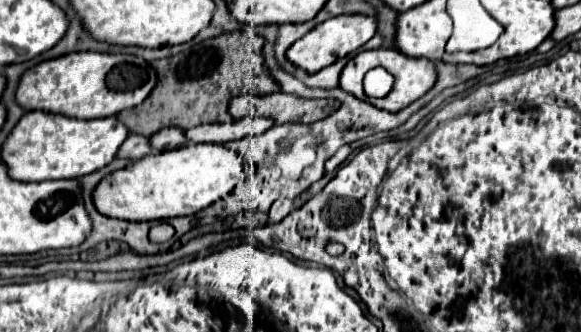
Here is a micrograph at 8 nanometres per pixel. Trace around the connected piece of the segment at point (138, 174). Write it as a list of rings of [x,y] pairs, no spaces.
[[[183,145],[173,151],[149,153],[145,159],[129,163],[125,169],[113,171],[101,179],[93,191],[93,205],[101,215],[109,215],[125,221],[153,221],[153,219],[171,219],[183,215],[195,215],[197,211],[209,207],[217,199],[233,191],[233,187],[245,177],[245,161],[231,149],[223,145]]]

